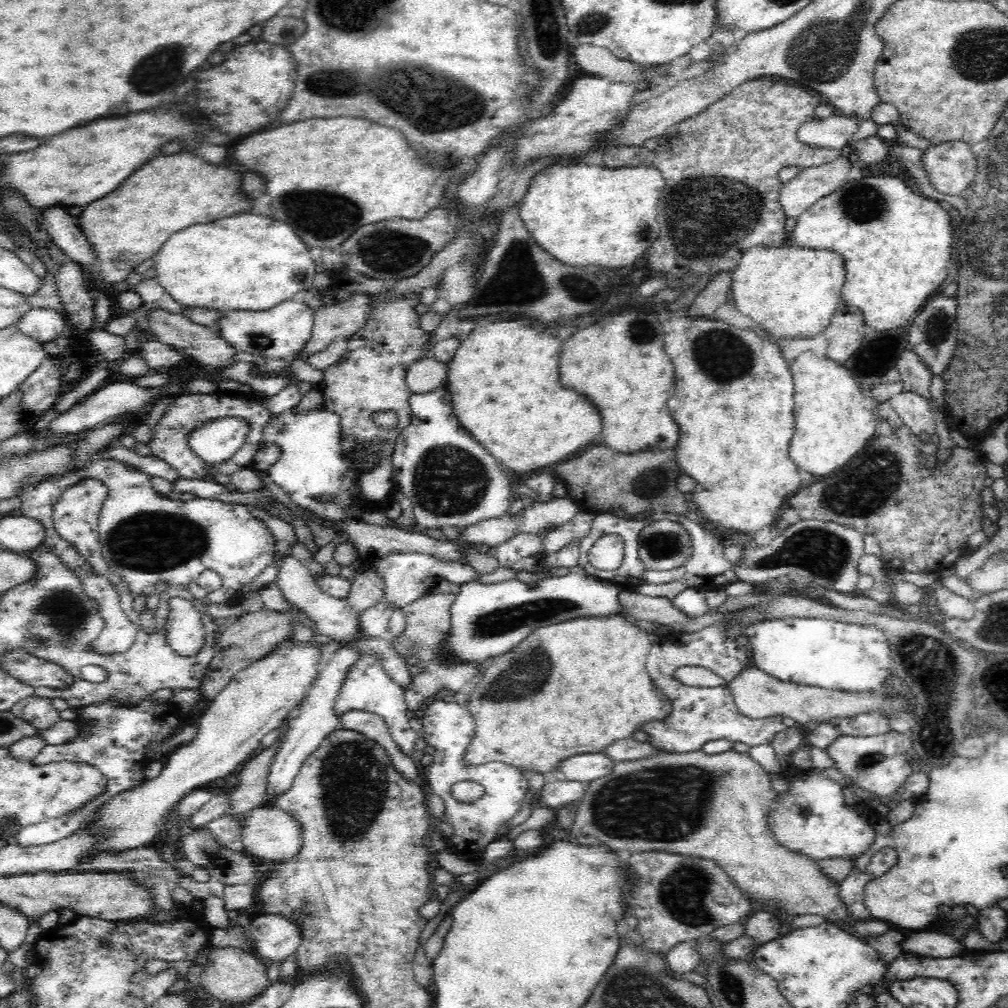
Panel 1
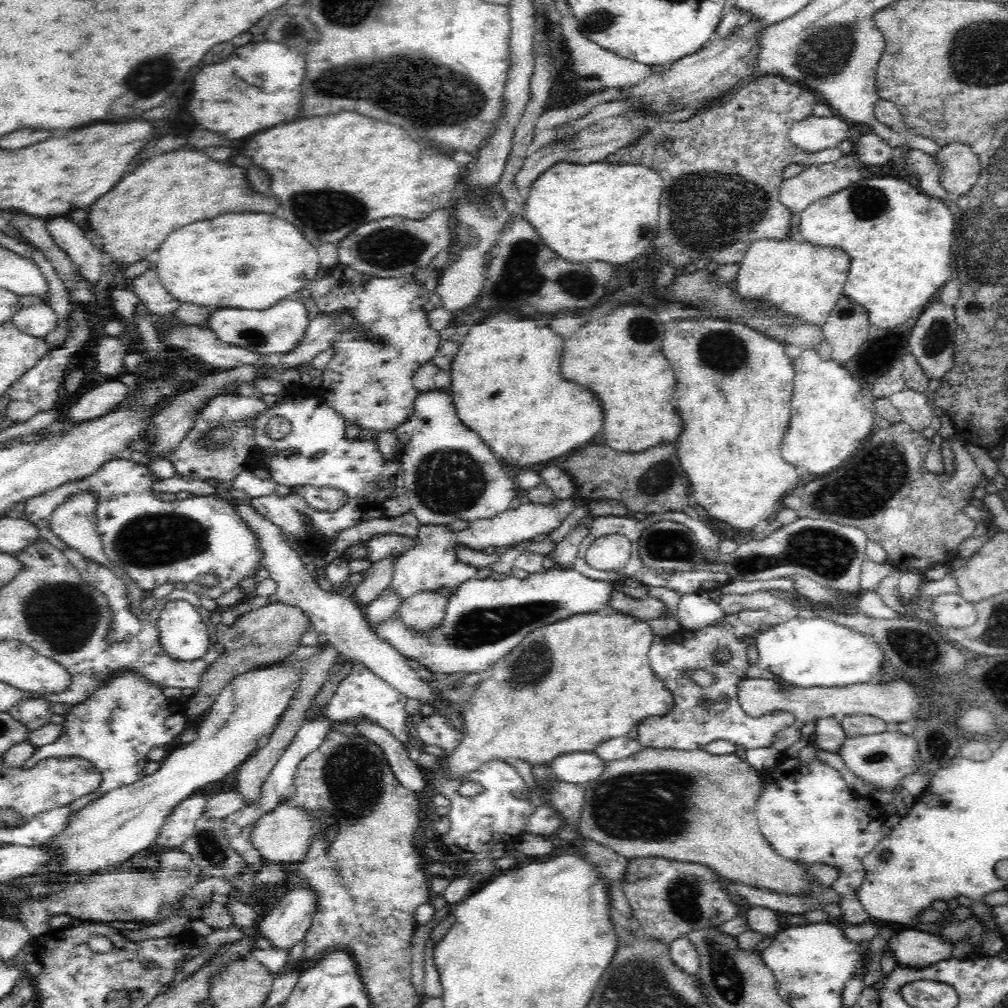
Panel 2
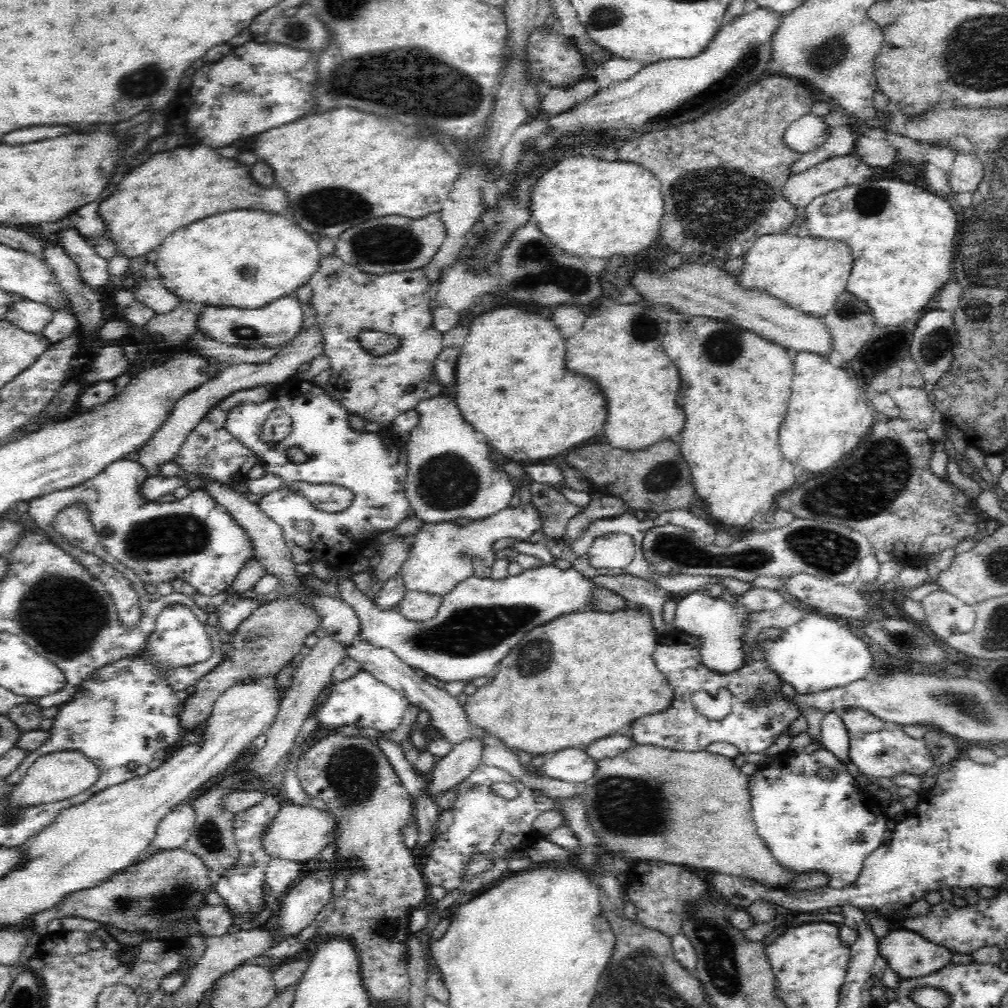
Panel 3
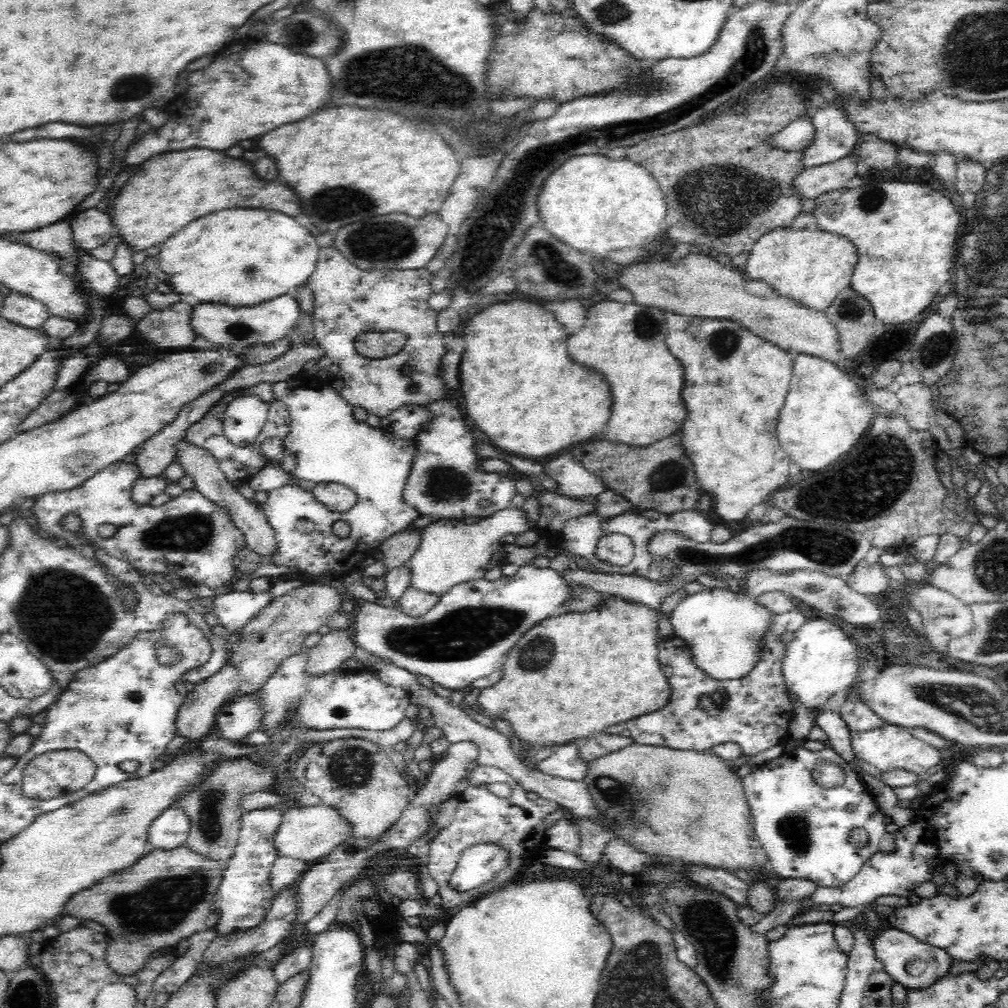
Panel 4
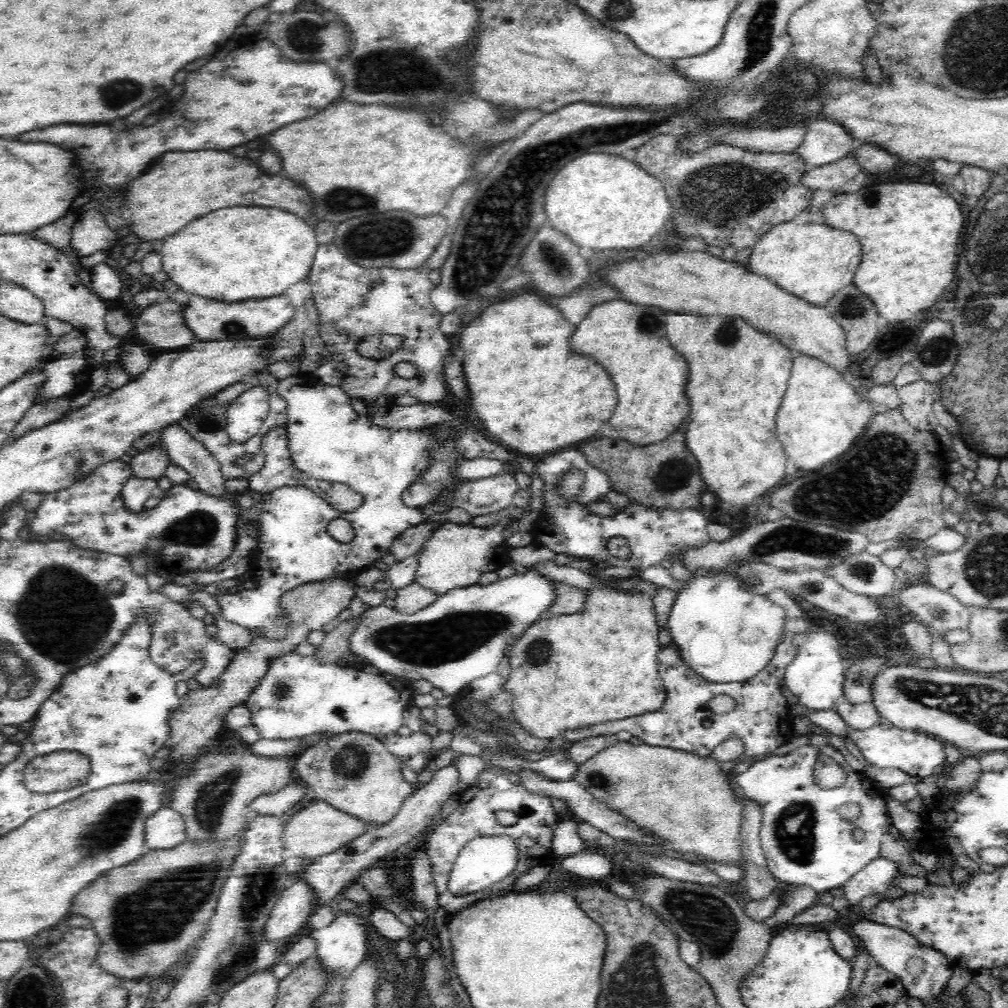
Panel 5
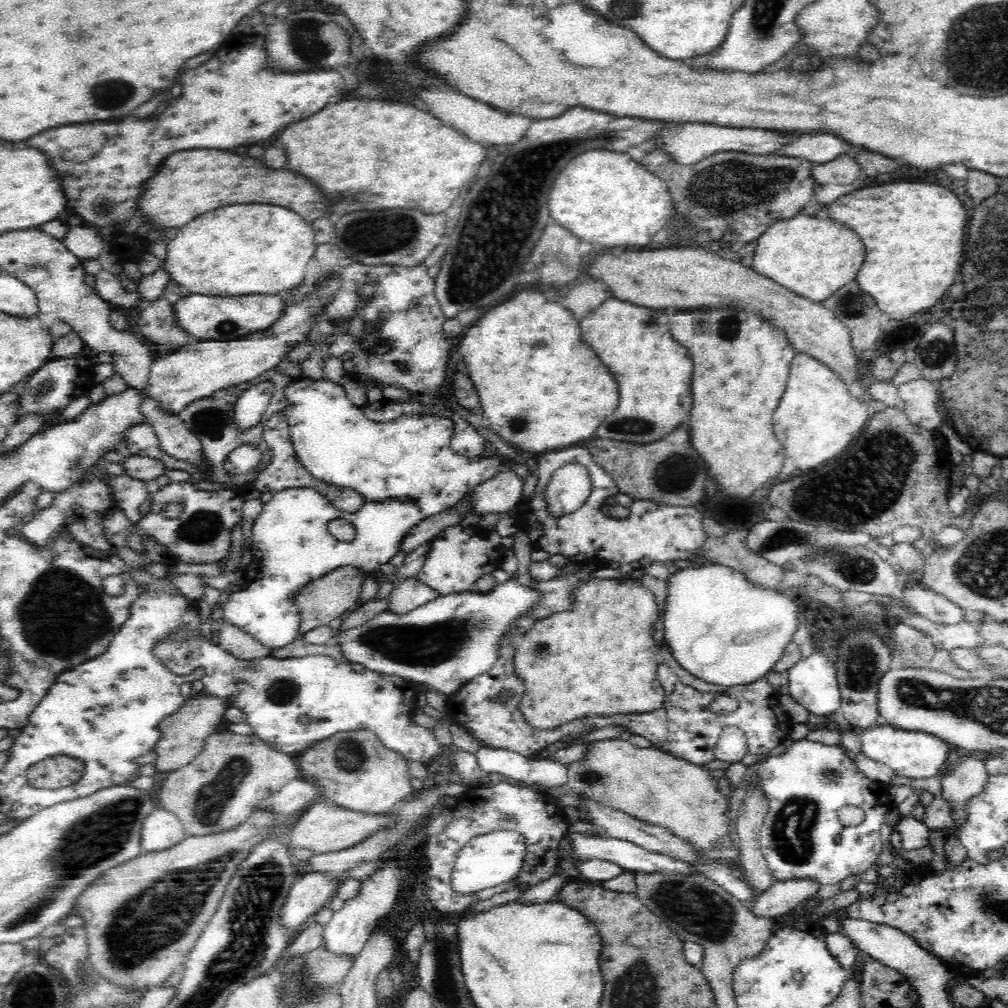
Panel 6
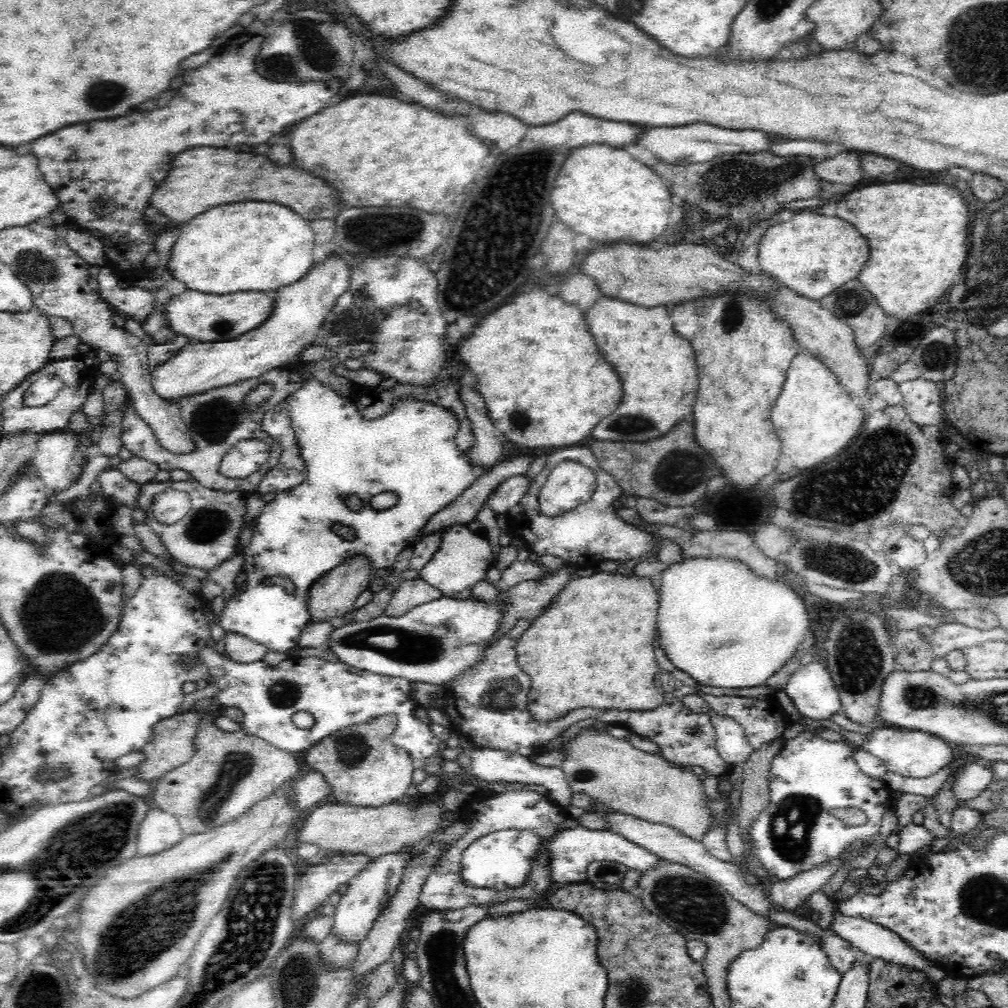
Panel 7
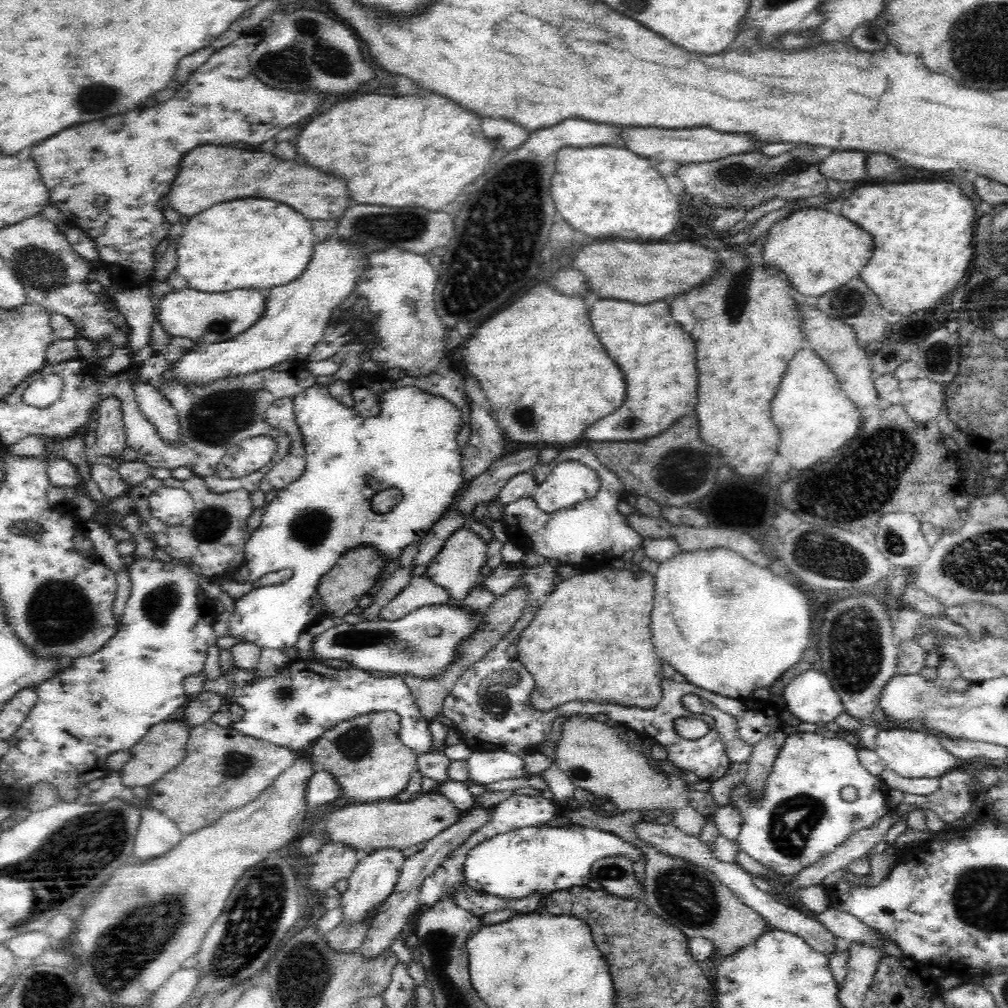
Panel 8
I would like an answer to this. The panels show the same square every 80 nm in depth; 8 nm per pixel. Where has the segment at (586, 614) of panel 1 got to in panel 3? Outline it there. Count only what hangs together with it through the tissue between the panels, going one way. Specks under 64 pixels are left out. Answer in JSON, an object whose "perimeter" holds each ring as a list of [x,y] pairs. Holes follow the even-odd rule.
{"perimeter":[[[545,564],[536,569],[524,569],[520,575],[508,575],[502,579],[471,577],[457,584],[452,592],[443,596],[444,602],[432,620],[416,622],[407,620],[397,609],[386,612],[378,609],[373,604],[373,600],[366,597],[354,585],[351,572],[350,566],[340,566],[340,572],[334,572],[334,574],[339,595],[352,606],[360,619],[361,636],[364,640],[376,648],[390,649],[392,653],[396,653],[395,655],[402,660],[402,663],[412,668],[419,668],[426,675],[437,678],[437,681],[447,683],[456,682],[456,680],[472,683],[474,679],[496,674],[501,660],[510,654],[510,651],[524,639],[528,632],[560,616],[592,609],[596,602],[595,592],[600,588],[592,579],[586,578],[574,567],[560,569],[556,565]]]}

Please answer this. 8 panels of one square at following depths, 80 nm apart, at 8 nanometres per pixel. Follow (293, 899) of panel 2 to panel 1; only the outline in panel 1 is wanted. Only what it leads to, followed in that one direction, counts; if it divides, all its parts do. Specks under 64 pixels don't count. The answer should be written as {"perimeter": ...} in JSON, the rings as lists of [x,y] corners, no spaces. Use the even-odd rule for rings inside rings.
{"perimeter":[[[251,915],[246,924],[229,920],[220,931],[231,934],[232,930],[240,932],[250,954],[264,965],[266,972],[272,964],[282,964],[287,958],[294,956],[302,942],[296,923],[280,915]]]}

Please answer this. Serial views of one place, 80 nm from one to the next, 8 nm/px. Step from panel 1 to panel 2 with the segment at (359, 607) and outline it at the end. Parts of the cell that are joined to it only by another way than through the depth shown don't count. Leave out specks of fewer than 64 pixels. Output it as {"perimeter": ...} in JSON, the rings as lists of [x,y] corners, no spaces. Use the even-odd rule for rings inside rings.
{"perimeter":[[[395,556],[373,562],[364,572],[362,580],[352,590],[352,600],[358,602],[358,606],[370,605],[383,590],[390,587],[392,580],[392,564]]]}

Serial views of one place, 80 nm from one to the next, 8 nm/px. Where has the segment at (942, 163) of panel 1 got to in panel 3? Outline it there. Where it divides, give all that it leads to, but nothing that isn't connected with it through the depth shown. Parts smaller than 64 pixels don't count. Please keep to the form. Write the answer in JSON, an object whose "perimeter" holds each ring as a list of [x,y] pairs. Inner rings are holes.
{"perimeter":[[[956,152],[952,170],[948,172],[949,186],[956,194],[972,193],[982,176],[984,176],[984,162],[970,152]]]}

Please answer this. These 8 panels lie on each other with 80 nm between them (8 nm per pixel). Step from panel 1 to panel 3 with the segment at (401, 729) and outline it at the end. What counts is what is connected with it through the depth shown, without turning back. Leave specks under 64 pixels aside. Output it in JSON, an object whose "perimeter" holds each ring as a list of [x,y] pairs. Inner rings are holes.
{"perimeter":[[[362,668],[352,678],[334,684],[332,694],[318,712],[319,726],[334,728],[354,724],[362,730],[375,728],[380,732],[394,734],[400,726],[409,700],[397,690],[379,682],[370,672]]]}

